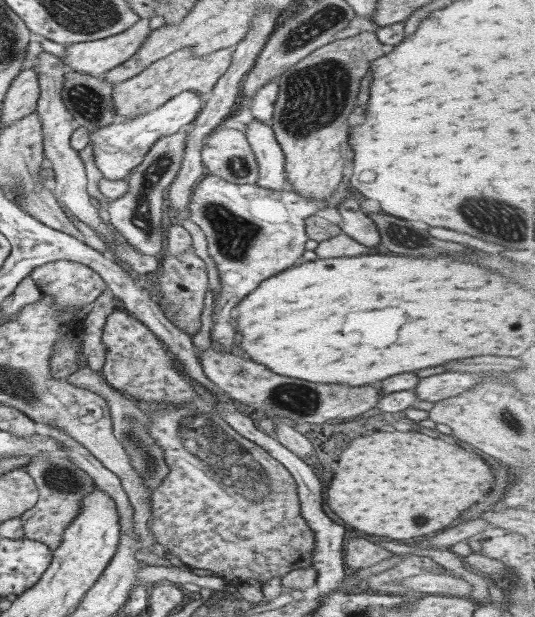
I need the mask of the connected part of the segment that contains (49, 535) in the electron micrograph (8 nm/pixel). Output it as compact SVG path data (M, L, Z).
M38 452L28 458L28 465L24 465L23 470L32 478L38 494L38 500L34 506L19 516L23 538L41 542L53 551L62 541L66 526L76 518L82 498L98 488L88 474L76 467L72 461L68 461L60 452Z

